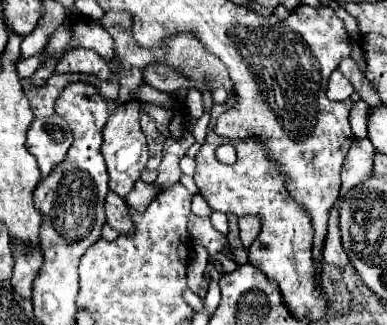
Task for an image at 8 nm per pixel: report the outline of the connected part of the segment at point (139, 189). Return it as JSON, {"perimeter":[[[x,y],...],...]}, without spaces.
{"perimeter":[[[138,180],[136,184],[134,184],[132,192],[130,192],[125,199],[130,208],[134,208],[138,210],[138,212],[144,212],[144,210],[148,208],[150,200],[153,200],[155,197],[156,188],[154,184],[146,184]]]}

